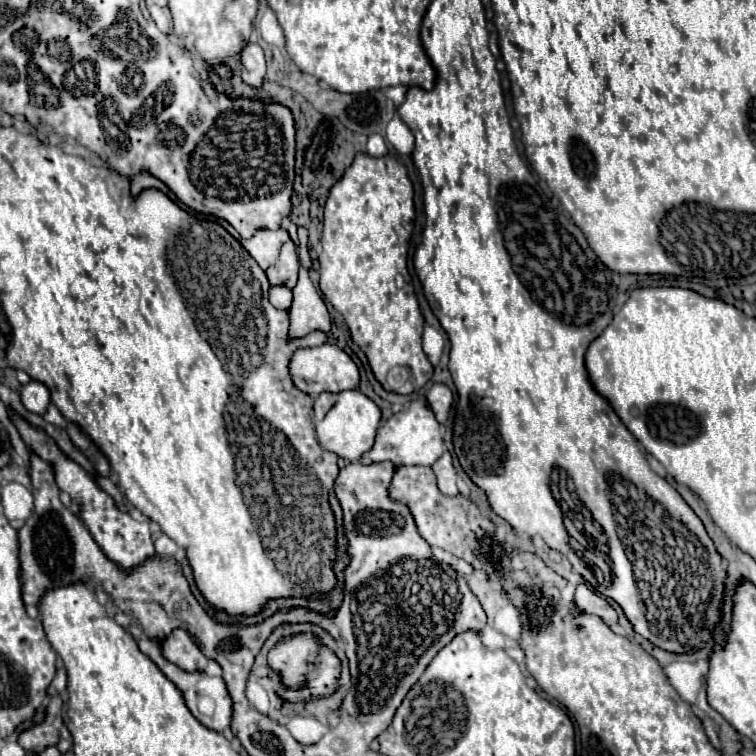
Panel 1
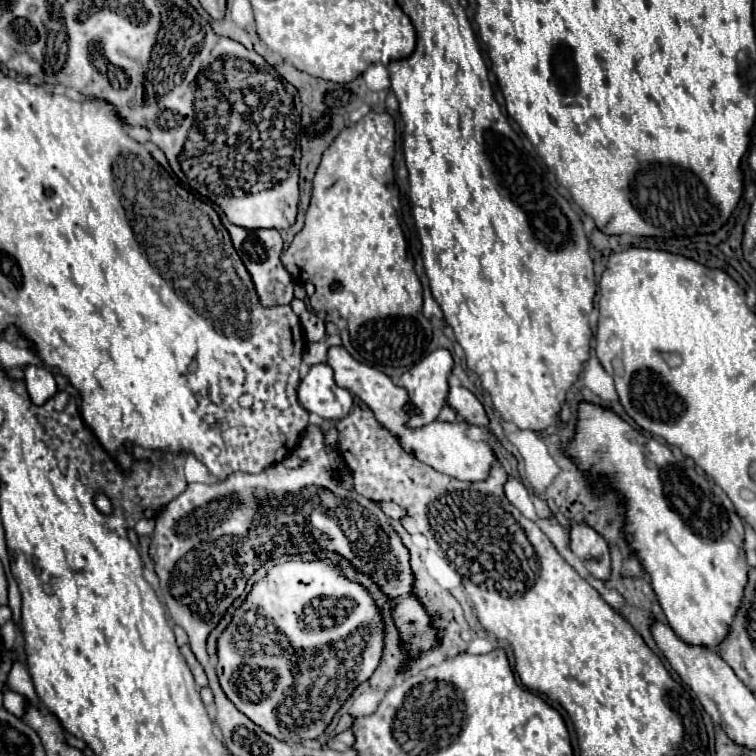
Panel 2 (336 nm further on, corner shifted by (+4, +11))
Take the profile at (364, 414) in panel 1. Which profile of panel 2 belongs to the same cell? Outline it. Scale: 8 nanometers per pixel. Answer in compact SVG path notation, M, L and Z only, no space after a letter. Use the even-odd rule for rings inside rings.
M318 364L310 366L308 374L300 380L298 402L324 420L340 420L352 408L352 394L334 382L330 366Z

